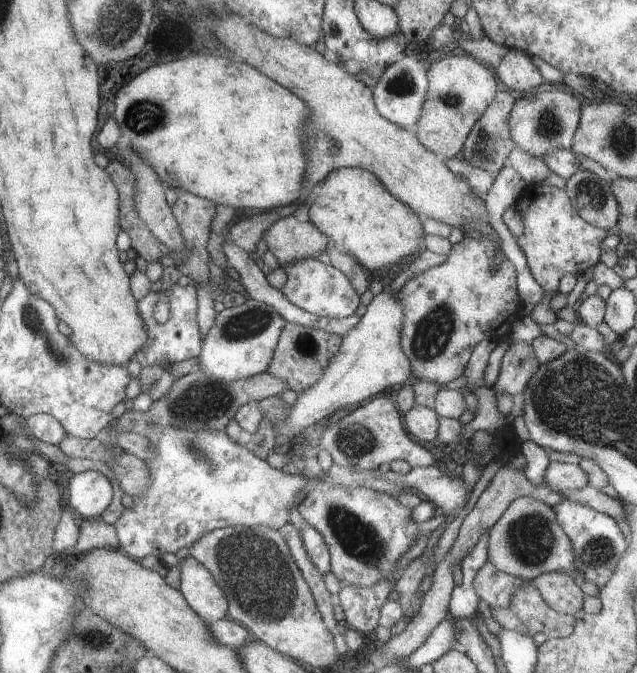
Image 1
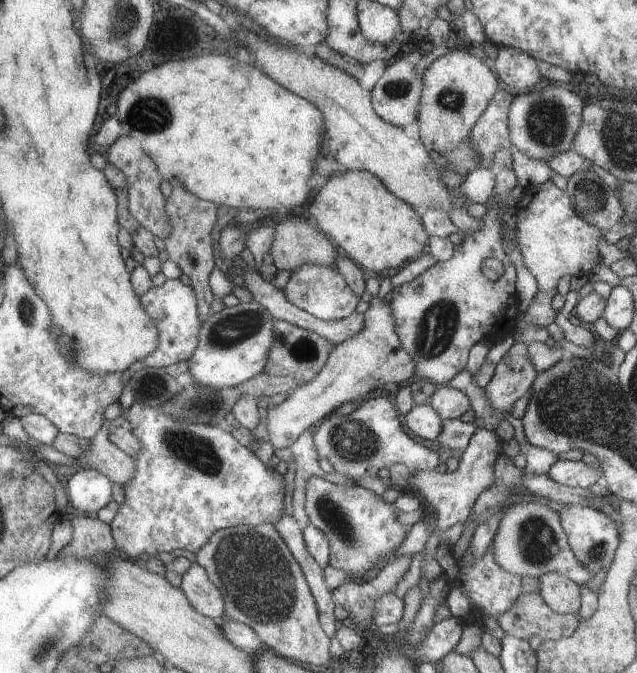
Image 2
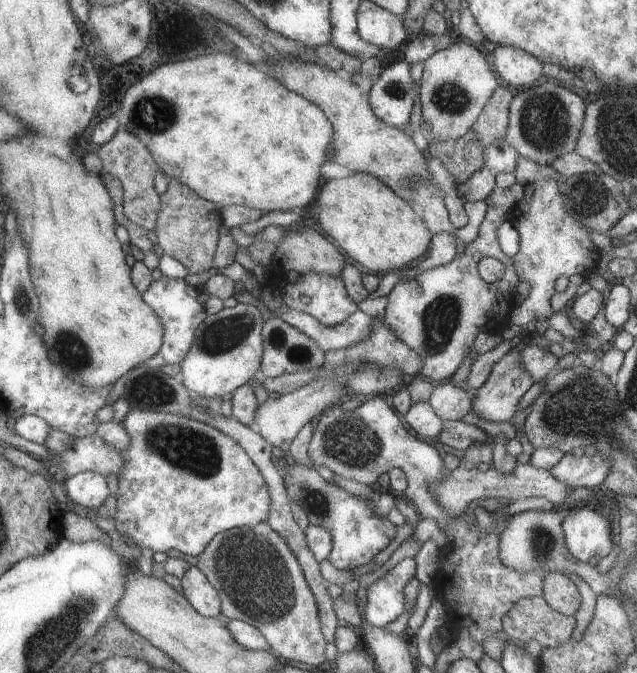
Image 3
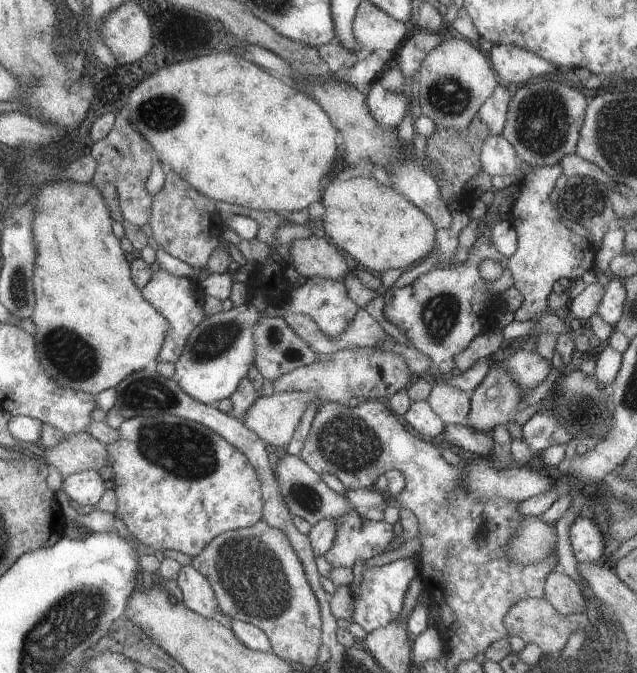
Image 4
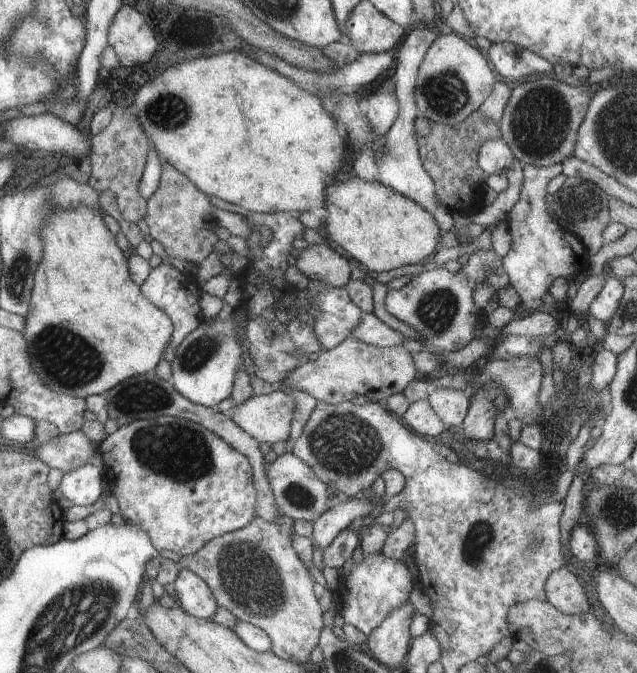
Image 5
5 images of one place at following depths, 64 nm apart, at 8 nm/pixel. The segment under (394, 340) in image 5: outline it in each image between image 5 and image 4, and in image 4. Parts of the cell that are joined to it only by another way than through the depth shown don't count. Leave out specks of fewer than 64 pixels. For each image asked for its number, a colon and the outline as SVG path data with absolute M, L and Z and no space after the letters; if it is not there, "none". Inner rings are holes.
4: M357 310L353 320L347 324L347 328L337 338L327 338L309 316L303 314L285 314L283 322L297 334L313 354L329 356L335 350L341 350L345 346L359 346L359 348L375 348L381 342L393 340L385 330L379 326L375 318L371 318L365 310Z

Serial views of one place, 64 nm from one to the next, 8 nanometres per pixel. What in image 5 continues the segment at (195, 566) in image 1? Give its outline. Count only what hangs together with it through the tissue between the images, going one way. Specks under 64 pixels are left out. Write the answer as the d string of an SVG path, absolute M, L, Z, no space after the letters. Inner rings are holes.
M183 568L177 574L177 580L173 582L173 590L175 590L175 604L197 620L215 618L215 614L219 612L211 588L207 588L207 584L191 570Z

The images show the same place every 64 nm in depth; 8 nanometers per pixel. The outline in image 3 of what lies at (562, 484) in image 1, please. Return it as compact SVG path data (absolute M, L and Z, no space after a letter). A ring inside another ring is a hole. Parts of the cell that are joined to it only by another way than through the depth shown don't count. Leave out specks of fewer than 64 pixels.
M565 452L565 456L553 468L549 468L549 472L555 480L559 480L559 482L571 486L571 490L575 490L579 486L603 488L609 468L611 468L611 460L603 458L601 454L595 454L591 458L587 458L587 456L575 458L569 452Z

